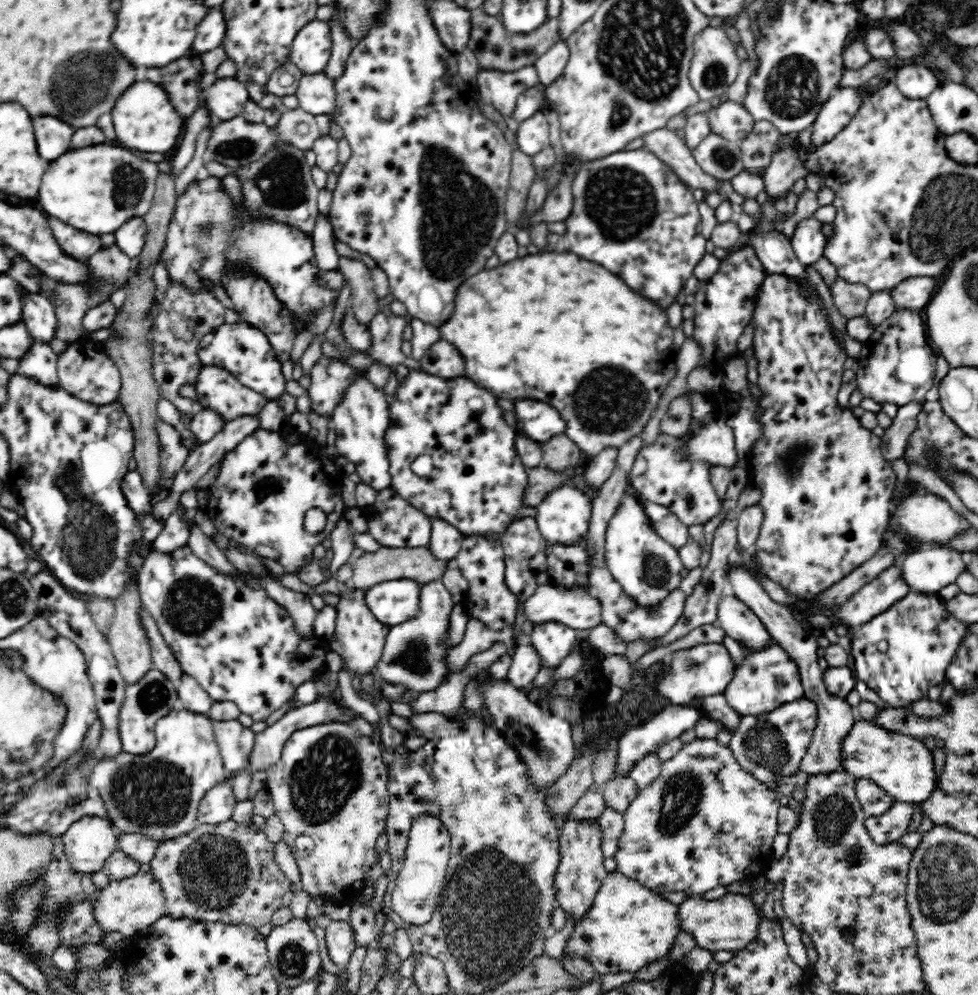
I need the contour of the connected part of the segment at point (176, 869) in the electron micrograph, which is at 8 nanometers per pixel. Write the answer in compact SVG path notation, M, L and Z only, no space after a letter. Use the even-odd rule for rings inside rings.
M232 819L217 825L195 826L190 832L160 844L150 866L163 888L166 915L264 926L282 907L282 896L292 884L274 861L274 845L261 827Z

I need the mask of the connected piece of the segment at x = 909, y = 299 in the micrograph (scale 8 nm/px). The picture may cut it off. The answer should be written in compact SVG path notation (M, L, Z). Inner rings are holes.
M916 276L906 279L893 288L893 297L897 308L924 311L932 295L940 285L934 276Z

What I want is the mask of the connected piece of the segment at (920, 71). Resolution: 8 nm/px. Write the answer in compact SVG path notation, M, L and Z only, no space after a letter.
M911 63L899 67L891 81L897 84L904 96L920 100L928 98L940 86L935 71Z

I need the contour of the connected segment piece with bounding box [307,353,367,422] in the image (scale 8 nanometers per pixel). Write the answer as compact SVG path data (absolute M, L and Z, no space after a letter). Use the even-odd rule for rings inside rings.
M322 353L309 377L311 382L307 394L310 397L311 412L325 416L331 422L335 408L344 398L347 388L356 379L367 378L367 369L358 370L346 360L324 356Z

